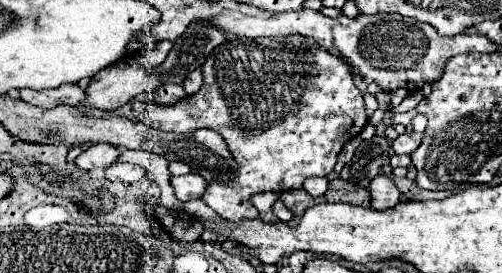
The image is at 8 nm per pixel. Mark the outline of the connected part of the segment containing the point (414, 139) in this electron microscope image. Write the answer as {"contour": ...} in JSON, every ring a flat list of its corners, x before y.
{"contour":[[412,131,412,133,402,133,402,135,398,135,398,137,394,139,392,149,394,149,398,155,402,155,402,153,410,155,410,153,420,145,420,141,422,141,422,133,416,133,416,131]]}

